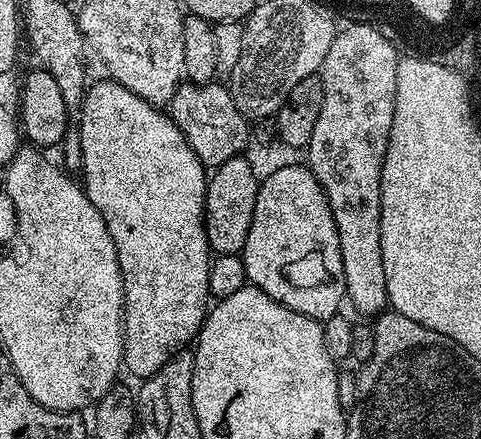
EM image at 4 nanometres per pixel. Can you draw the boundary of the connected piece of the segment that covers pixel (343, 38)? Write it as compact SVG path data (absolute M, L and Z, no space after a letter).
M354 23L335 34L328 49L328 57L322 62L321 77L324 85L324 105L320 105L320 117L316 117L316 129L308 154L310 172L320 181L336 221L340 237L340 257L344 261L346 299L362 315L377 317L387 310L388 289L384 281L384 257L380 253L380 185L382 166L390 140L394 102L396 101L396 69L400 52L391 36L377 31L370 23Z

